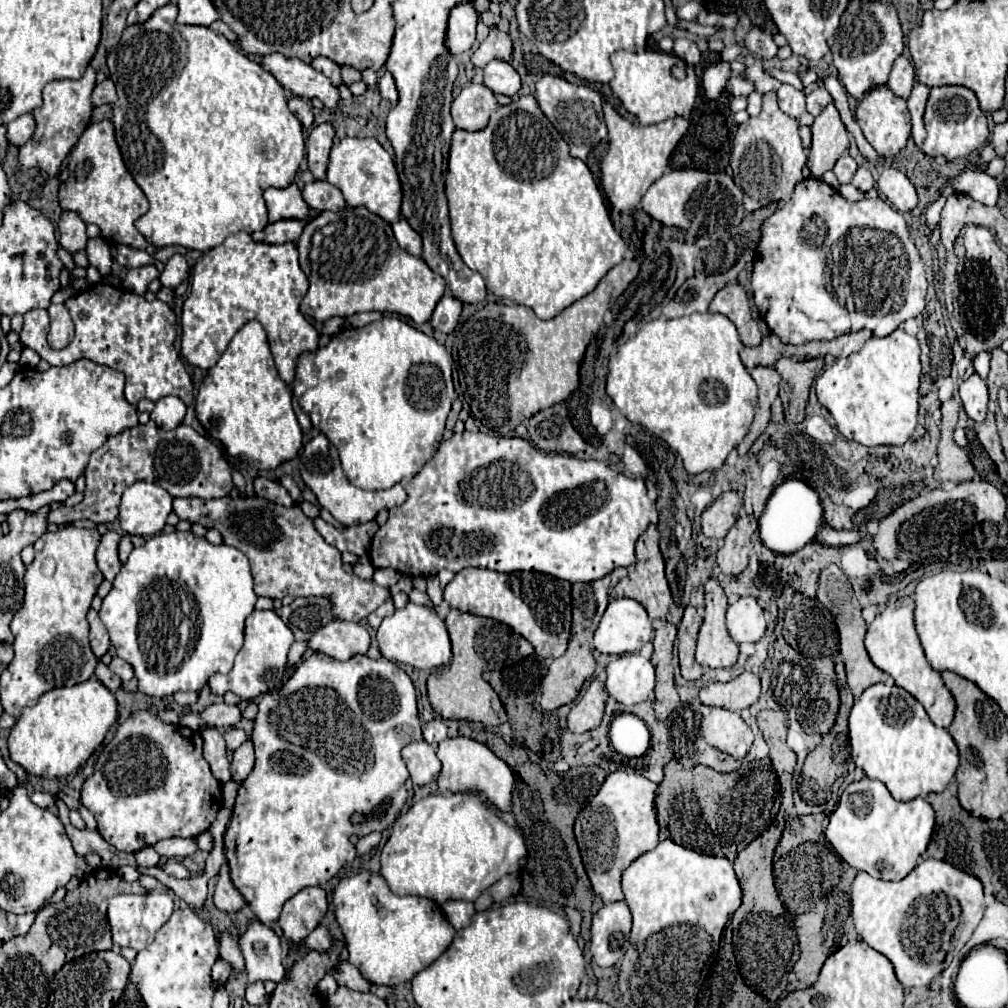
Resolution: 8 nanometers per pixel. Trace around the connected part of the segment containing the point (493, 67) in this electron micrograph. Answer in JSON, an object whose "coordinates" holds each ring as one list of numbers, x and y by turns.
{"coordinates":[[492,60,484,68,484,86,488,86,494,94,516,96,520,90,518,72,504,60]]}

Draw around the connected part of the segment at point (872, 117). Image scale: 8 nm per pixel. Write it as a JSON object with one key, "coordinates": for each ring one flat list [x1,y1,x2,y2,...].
{"coordinates":[[886,86,872,88,864,96,864,100,858,104,856,110,856,122,860,124,866,140,880,156,894,158,902,148,906,148,906,142,910,138,910,112,906,108,906,100,894,96]]}

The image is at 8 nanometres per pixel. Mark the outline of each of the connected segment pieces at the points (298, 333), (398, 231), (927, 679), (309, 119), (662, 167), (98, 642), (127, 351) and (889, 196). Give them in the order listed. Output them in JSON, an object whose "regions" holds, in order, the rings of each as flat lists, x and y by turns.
{"regions":[[[236,232,222,246,210,250,192,270,192,292,182,306,182,356,198,368,212,368,230,338,248,322,258,320,270,338,278,374,286,384,294,380,294,364,302,352,318,348,316,328,300,314,300,300,308,280,298,266,298,250,288,244,254,242,248,232]],[[400,218,398,222,392,222,392,230,394,230,394,236,400,244,400,248,404,248,408,254,412,256,420,256,420,248,422,248,422,240,420,236,410,228,410,224]],[[904,596,904,598,890,600,886,604,886,608,868,626,864,646,868,650,870,660,880,670,884,670,886,674,890,674,900,688,904,688,906,692,910,692,926,708,930,720,936,726,940,726,940,728,948,728,950,726,950,722,954,718,956,704,954,704,952,694,944,686,940,674,934,672,932,666,924,658,924,650,922,650,918,632,914,628,914,602,912,602,912,598]],[[292,96,288,100,288,106,290,106,290,112,302,122,304,128,310,128,314,124,314,114,312,114,312,108,310,108,310,102,306,102,304,98,298,98,298,96]],[[604,104,604,122,610,134,610,148,600,162,602,188,612,208,623,213,631,213,640,204,650,184,654,184,665,173,666,168,669,168,672,152,689,129,690,122,678,116,652,126,636,126,624,120,610,104]],[[90,610,88,612,88,624,90,624,90,646,92,646,92,652,94,652,96,658,100,658,110,648,110,638,108,638,106,626,98,618,98,612,96,610]],[[100,282,68,298,66,308,70,310,70,316,76,326,76,336,66,348,52,350,48,344,50,330,48,310,30,310,24,314,20,342,26,348,38,352,38,356,44,358,50,366,62,366,64,362,88,358,94,360,96,364,122,372,126,376,124,396,132,406,136,406,138,400,142,398,156,402,164,396,178,396,184,404,192,402,194,398,192,380,178,352,174,350,176,316,164,302,160,300,146,302,138,294]],[[886,166,878,178,878,190,882,192,882,196,896,206,898,212,912,212,918,204,918,196,916,196,916,188,914,184,904,176,904,172]]]}

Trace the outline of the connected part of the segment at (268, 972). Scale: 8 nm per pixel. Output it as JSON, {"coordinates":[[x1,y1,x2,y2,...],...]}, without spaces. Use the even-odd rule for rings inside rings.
{"coordinates":[[252,910,244,912,250,922,248,930,244,936,240,936,240,948,246,960,246,972,248,972,248,984,258,982,260,978,272,980,272,982,282,982,286,978,284,966,282,966,282,948,280,948,280,938,260,924]]}

